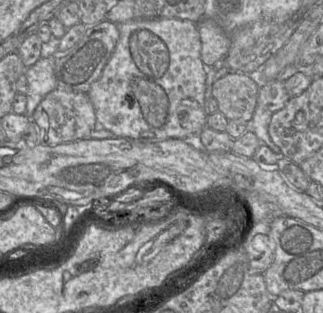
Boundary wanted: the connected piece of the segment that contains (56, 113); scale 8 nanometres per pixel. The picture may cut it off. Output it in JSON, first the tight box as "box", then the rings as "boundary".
{"box":[31,88,96,146],"boundary":[[[56,88],[42,99],[31,119],[40,132],[40,143],[49,146],[90,139],[91,132],[96,129],[94,107],[88,94],[83,92],[70,92]]]}

